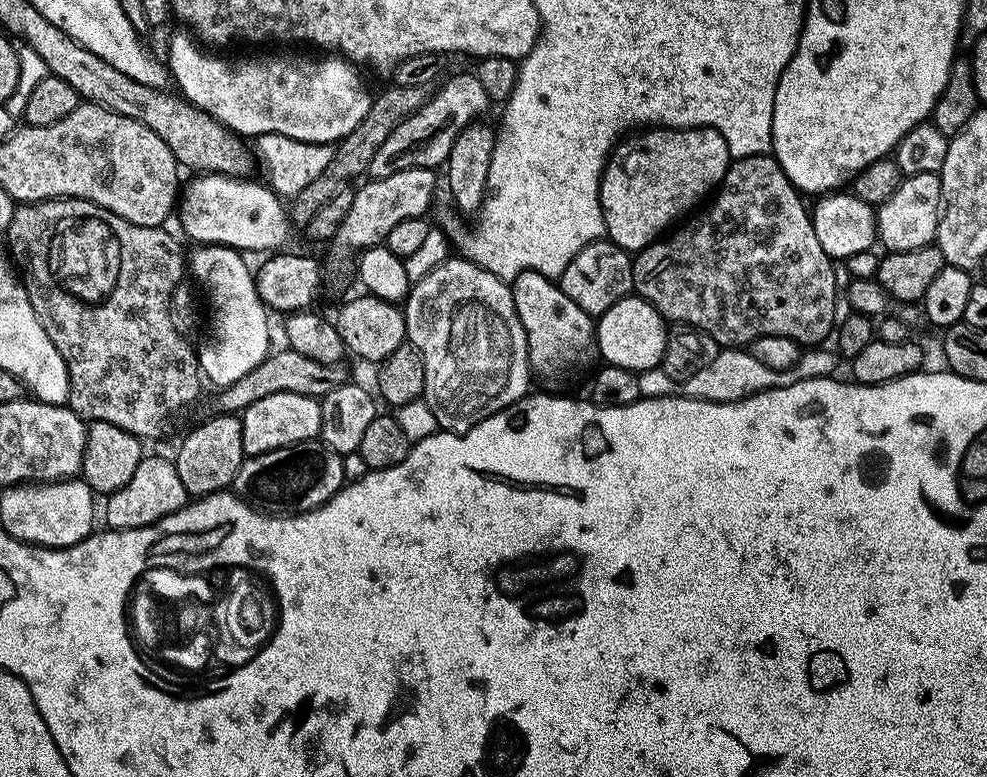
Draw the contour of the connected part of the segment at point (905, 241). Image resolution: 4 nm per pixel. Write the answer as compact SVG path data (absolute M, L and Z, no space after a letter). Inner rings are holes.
M918 174L904 179L898 194L890 198L878 210L876 230L881 245L888 247L889 253L917 252L936 244L940 229L940 218L944 208L942 182L937 174Z

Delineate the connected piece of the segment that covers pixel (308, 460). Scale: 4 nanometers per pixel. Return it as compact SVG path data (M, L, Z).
M322 442L274 450L270 454L245 459L234 492L253 508L273 516L301 516L317 512L346 487L343 462L343 456Z

